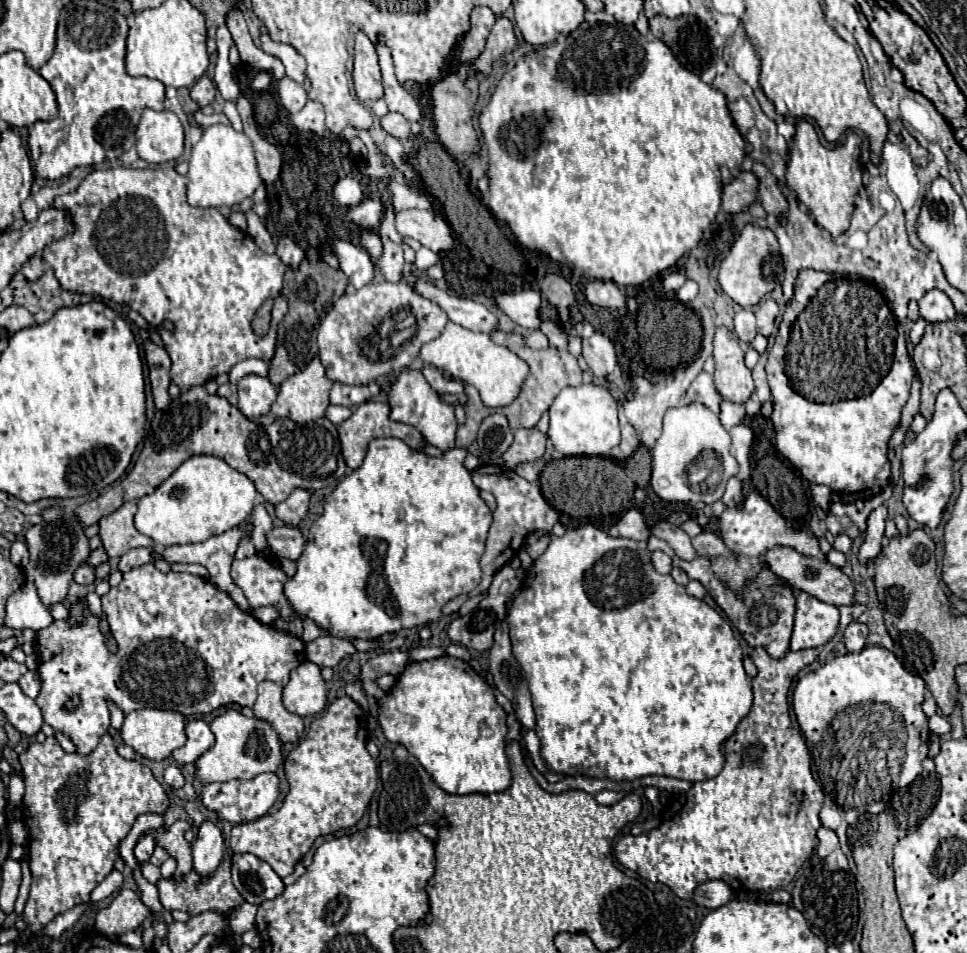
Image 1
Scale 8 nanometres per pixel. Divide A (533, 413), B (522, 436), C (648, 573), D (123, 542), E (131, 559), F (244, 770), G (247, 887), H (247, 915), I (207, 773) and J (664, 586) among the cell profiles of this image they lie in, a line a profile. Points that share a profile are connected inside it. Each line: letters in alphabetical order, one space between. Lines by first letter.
A
B
C J
D
E
F I
G
H

